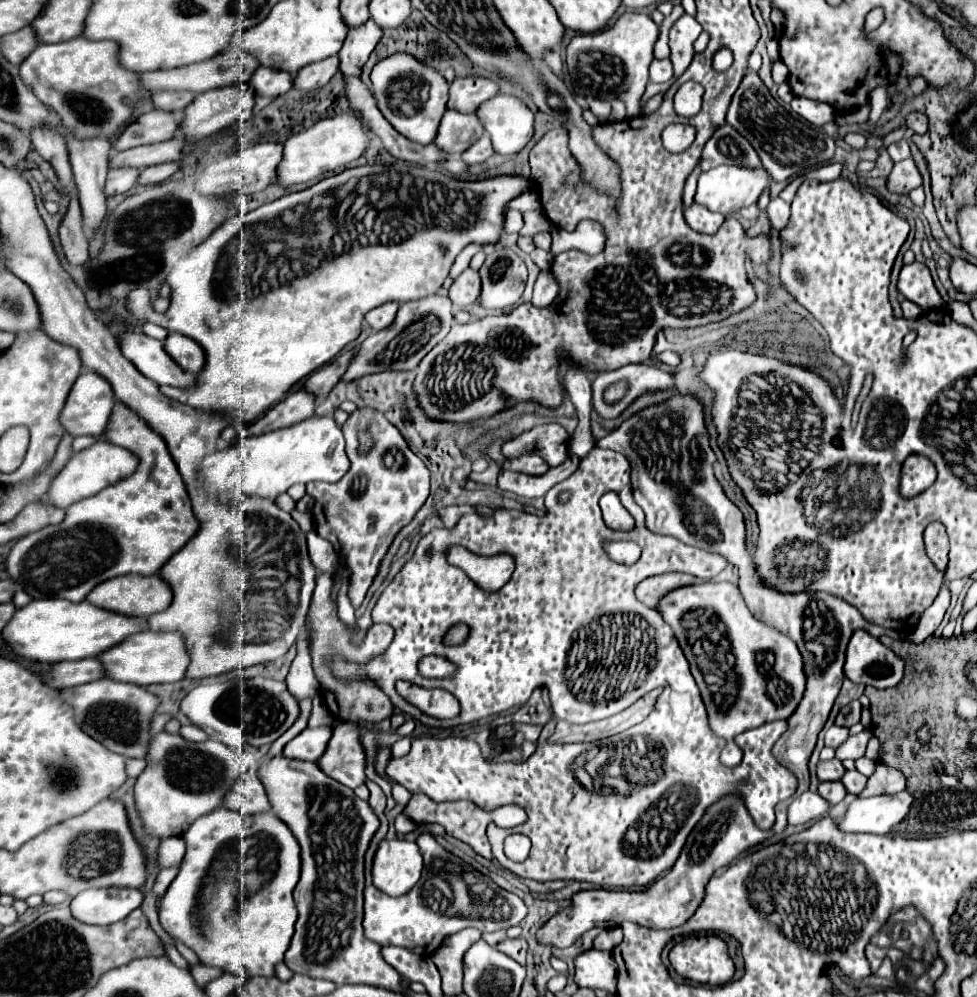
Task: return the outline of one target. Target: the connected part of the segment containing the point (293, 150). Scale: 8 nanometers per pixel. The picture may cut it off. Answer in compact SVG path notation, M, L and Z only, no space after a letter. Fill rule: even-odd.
M341 114L335 118L325 118L313 124L311 128L287 138L283 142L283 158L275 170L275 186L293 186L301 182L315 180L325 172L331 172L339 166L345 166L359 158L367 148L367 130L363 120L353 114Z

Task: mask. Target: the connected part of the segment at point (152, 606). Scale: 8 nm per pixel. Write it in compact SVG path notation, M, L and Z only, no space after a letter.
M127 574L127 576L119 576L119 578L109 578L107 582L95 586L95 590L91 590L91 594L87 594L85 600L97 608L103 608L103 610L109 610L115 614L147 620L151 614L163 612L171 604L171 598L173 598L173 594L171 594L169 586L157 574L155 576Z

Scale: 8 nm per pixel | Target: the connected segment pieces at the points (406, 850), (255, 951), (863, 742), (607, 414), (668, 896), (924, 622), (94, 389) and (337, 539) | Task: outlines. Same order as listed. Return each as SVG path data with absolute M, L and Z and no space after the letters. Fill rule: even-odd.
M385 838L381 840L373 858L373 884L389 894L401 896L419 880L423 868L423 858L415 842Z
M219 808L197 818L183 840L187 852L179 864L179 874L161 898L161 926L171 938L185 942L203 964L233 972L241 980L245 974L273 974L273 966L283 962L297 922L293 888L301 876L301 848L289 826L273 810L243 816L237 810Z
M863 730L859 734L851 734L837 750L835 750L835 758L839 760L845 760L845 758L851 758L851 760L857 760L865 754L865 746L867 746L867 740L871 736L871 730Z
M627 364L623 368L617 368L613 372L605 372L599 374L593 384L593 408L601 418L617 418L629 402L635 402L639 396L647 394L647 392L659 392L659 390L673 390L675 388L675 374L655 368L655 366L647 366L647 364ZM619 380L627 380L631 382L631 388L627 392L627 396L609 406L603 402L603 392L611 382L619 382Z
M725 794L715 804L707 808L699 824L691 830L679 860L669 870L669 874L655 880L651 886L642 890L581 890L573 894L573 900L567 908L563 908L559 914L555 914L551 920L547 920L537 930L537 942L541 946L555 946L555 948L567 948L573 946L587 930L599 926L599 928L613 928L621 922L635 922L647 928L675 928L681 926L701 904L705 882L717 872L723 870L741 856L745 850L765 842L769 834L781 832L787 824L787 802L779 802L775 806L777 822L771 830L763 832L753 822L747 806L743 804L743 798L737 794Z
M945 584L941 590L939 590L939 596L935 598L935 602L923 612L919 624L915 626L915 630L907 636L909 642L915 642L915 644L921 644L925 638L929 638L937 626L941 624L947 608L949 608L949 600L951 600L951 592L949 592L949 586Z
M83 372L71 388L59 420L71 436L99 436L107 426L113 404L111 384L95 372Z
M371 408L355 410L347 418L347 422L341 426L341 430L343 430L343 436L347 442L347 456L351 458L351 470L335 484L309 482L305 488L307 488L307 496L311 496L315 500L315 506L311 510L313 520L315 520L315 530L321 538L329 540L333 544L337 556L347 562L347 568L349 568L347 596L349 596L353 608L359 608L365 598L367 588L373 582L373 576L377 574L379 562L381 562L383 554L387 552L393 536L415 516L415 512L427 500L427 496L429 496L429 470L409 450L405 438L399 434L399 430L395 430L395 426L391 426L391 422L387 422L387 418L383 418L383 414L379 414L379 410L371 410ZM361 428L371 430L371 434L377 440L375 448L367 456L357 454L357 430L361 430Z

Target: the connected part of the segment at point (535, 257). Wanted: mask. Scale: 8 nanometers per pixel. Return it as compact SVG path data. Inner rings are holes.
M535 249L531 252L532 261L540 268L540 270L548 270L553 262L553 255L550 252Z

